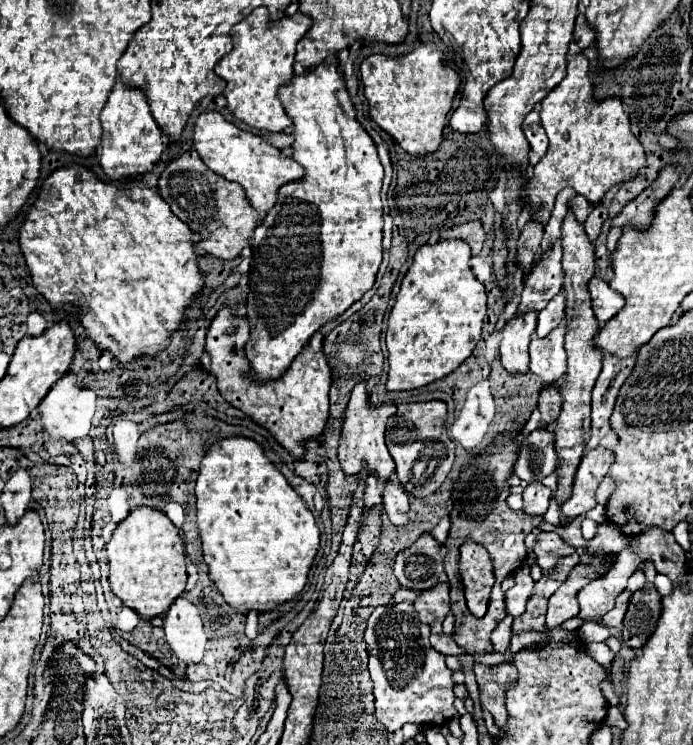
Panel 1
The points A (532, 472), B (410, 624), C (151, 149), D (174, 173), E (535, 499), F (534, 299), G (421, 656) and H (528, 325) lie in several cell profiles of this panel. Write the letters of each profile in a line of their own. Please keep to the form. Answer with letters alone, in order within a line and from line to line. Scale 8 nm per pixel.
A
B G
C
D
E
F
H

